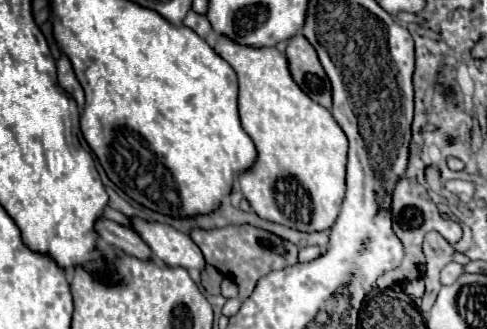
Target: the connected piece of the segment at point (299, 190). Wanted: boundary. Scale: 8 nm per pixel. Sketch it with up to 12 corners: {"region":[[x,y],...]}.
{"region":[[217,36],[257,148],[239,174],[265,220],[331,228],[347,136],[277,48]]}

